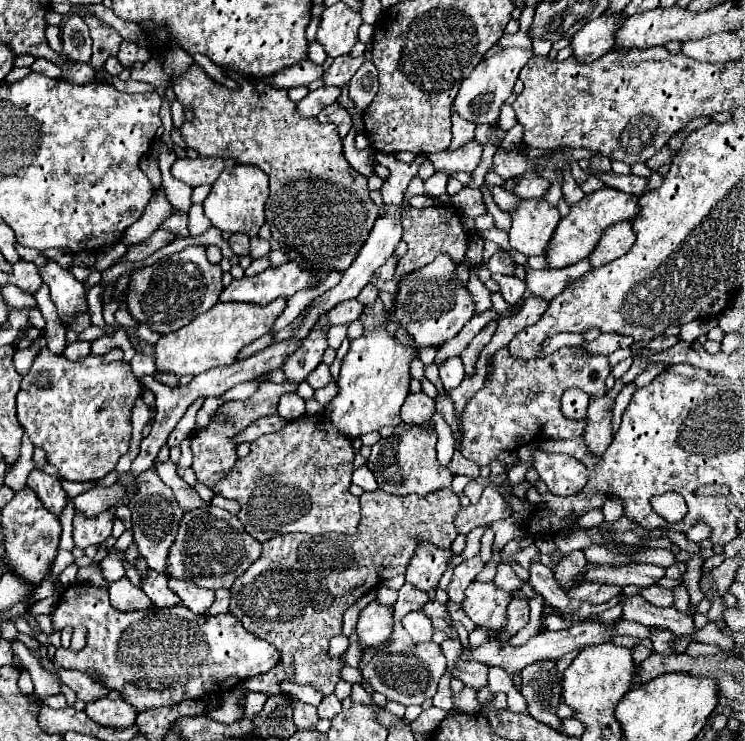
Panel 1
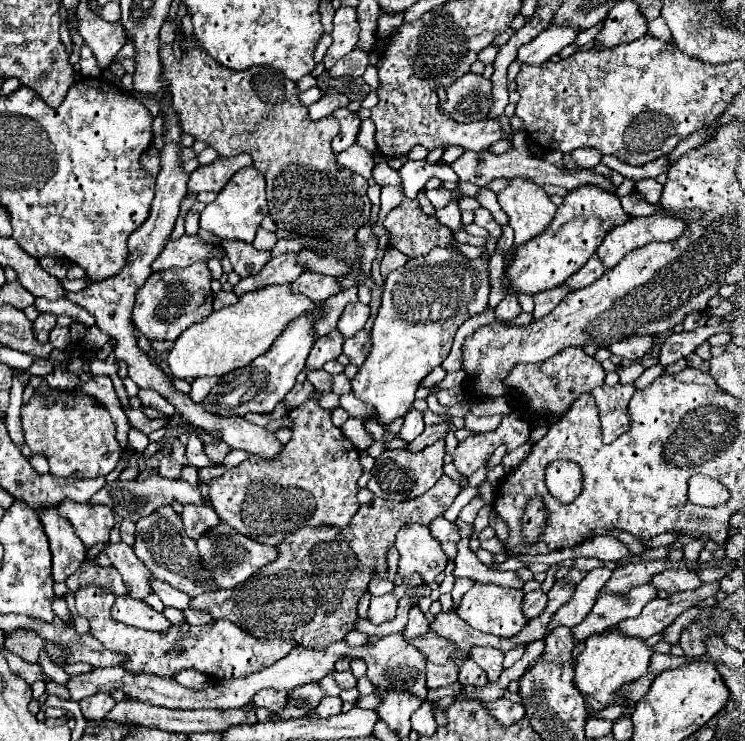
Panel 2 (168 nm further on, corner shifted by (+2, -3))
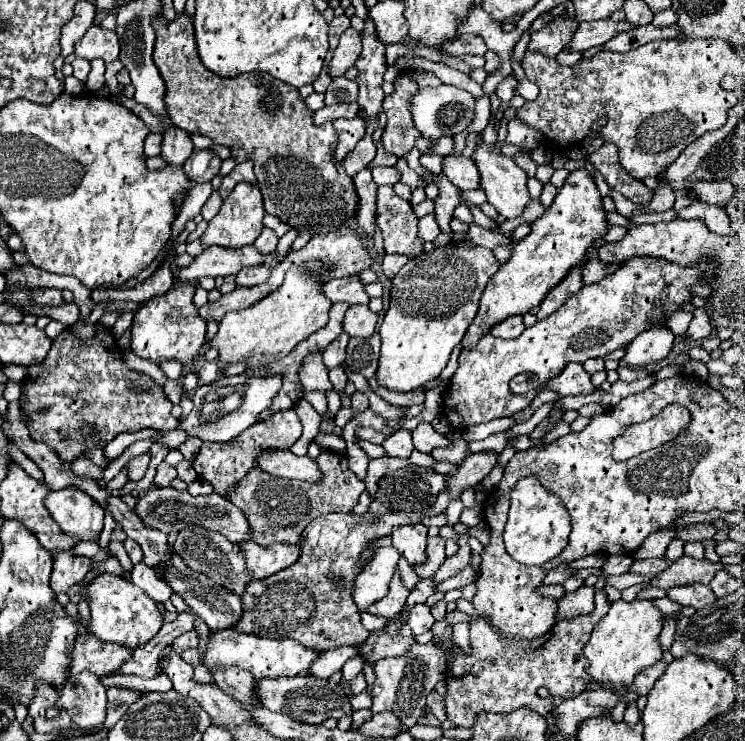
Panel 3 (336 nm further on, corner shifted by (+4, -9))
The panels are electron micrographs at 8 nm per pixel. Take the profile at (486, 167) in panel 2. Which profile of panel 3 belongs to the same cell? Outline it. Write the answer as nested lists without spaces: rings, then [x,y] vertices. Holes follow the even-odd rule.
[[[444,157],[444,175],[460,189],[478,189],[480,187],[480,175],[478,169],[474,167],[470,157]]]

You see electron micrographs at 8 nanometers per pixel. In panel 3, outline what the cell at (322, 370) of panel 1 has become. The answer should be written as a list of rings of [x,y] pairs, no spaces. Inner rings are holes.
[[[294,409],[280,411],[278,415],[272,415],[266,423],[254,423],[246,431],[242,431],[238,437],[234,437],[228,443],[202,443],[200,453],[194,457],[192,465],[200,479],[208,481],[214,487],[214,493],[228,497],[234,483],[238,483],[250,469],[258,465],[258,455],[264,451],[286,451],[290,449],[298,437],[302,435],[302,423]]]

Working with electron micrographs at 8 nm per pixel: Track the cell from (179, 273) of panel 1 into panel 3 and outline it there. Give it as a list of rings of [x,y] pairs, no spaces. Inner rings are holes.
[[[190,283],[174,285],[166,295],[154,297],[146,301],[132,323],[132,353],[142,359],[148,359],[156,365],[162,361],[178,361],[182,365],[190,365],[202,357],[202,349],[206,345],[206,323],[198,319],[198,309],[192,303],[194,287]]]

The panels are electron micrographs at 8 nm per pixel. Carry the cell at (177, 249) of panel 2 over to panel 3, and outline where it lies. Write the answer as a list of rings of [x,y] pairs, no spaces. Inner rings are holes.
[[[246,245],[238,251],[226,251],[224,247],[208,247],[202,255],[194,259],[186,271],[178,271],[178,279],[182,283],[192,283],[202,277],[228,277],[228,275],[238,275],[240,269],[252,267],[252,265],[266,265],[274,269],[276,265],[282,263],[284,257],[278,257],[276,253],[260,253],[254,245]]]

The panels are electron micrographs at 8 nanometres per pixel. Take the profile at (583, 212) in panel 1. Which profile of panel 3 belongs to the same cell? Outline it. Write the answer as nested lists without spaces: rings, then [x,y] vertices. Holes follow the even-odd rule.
[[[576,169],[568,175],[544,217],[532,223],[532,233],[512,247],[510,261],[504,263],[486,285],[480,299],[478,319],[474,319],[470,331],[464,335],[462,349],[474,349],[494,325],[512,315],[526,315],[532,307],[540,305],[546,293],[558,285],[558,279],[564,279],[566,271],[570,271],[570,267],[586,255],[588,247],[602,241],[604,233],[606,211],[602,207],[594,177],[586,169]]]

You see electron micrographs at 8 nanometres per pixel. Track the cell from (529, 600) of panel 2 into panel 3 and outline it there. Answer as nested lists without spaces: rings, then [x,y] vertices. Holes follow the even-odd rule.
[[[580,587],[574,593],[566,593],[564,599],[558,601],[556,619],[566,619],[570,615],[588,615],[594,611],[594,587]]]

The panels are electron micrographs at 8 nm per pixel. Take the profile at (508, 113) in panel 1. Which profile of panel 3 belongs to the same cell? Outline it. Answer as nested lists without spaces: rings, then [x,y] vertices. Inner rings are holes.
[[[518,153],[513,157],[513,159],[516,164],[526,172],[529,178],[535,176],[537,165],[529,154]]]

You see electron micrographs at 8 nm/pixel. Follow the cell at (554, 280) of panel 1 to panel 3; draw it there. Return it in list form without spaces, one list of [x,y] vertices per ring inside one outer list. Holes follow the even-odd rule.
[[[596,257],[588,259],[586,267],[582,269],[582,281],[584,281],[584,285],[598,283],[604,275],[612,273],[612,271],[608,271],[608,267],[612,267],[612,265],[606,265],[604,261],[600,261],[600,259],[596,259]]]

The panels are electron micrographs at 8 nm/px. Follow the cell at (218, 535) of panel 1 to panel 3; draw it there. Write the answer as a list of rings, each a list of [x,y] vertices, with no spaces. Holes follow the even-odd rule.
[[[250,541],[250,543],[242,543],[240,547],[246,553],[248,571],[252,571],[252,575],[256,579],[266,579],[266,577],[290,567],[300,557],[300,545],[278,543],[278,545],[270,545],[270,547],[260,547],[258,543]]]

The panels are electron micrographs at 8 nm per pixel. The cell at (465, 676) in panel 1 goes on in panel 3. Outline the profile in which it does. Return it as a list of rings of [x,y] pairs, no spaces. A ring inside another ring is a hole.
[[[432,691],[428,695],[428,707],[432,709],[432,713],[440,719],[440,721],[446,721],[446,705],[444,705],[444,697],[438,693],[438,691]]]

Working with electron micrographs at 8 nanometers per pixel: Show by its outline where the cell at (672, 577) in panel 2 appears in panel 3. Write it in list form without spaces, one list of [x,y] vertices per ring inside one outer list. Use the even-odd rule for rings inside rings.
[[[708,585],[702,587],[674,587],[668,591],[668,597],[672,601],[678,601],[682,605],[692,605],[694,609],[704,609],[716,601],[714,591]]]

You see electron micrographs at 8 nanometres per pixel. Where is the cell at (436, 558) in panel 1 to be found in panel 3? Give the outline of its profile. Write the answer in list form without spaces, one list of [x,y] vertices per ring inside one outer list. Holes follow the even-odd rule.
[[[414,523],[414,525],[404,525],[392,531],[392,543],[394,547],[400,551],[400,555],[404,555],[408,559],[410,565],[418,565],[424,561],[426,553],[426,527],[422,523]]]

